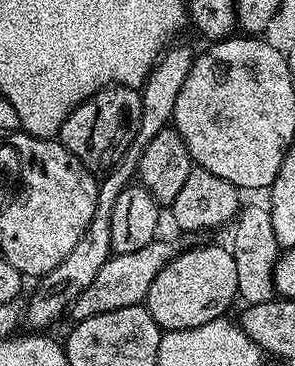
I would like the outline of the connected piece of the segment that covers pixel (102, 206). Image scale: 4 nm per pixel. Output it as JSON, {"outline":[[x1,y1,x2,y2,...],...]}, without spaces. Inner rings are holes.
{"outline":[[170,46,154,63,153,72,146,77,140,88,141,120,139,121,139,129,135,133,127,153,123,153,119,162,98,182,97,208,95,209,95,217,91,217,91,225,87,225,79,245,75,245,75,249,71,249,71,253,67,253,67,257,63,257,63,261,59,261,59,265,55,265,55,269,51,269,51,273,40,280,41,288,30,297,29,304,27,302,24,304,23,319,26,324,29,322,33,326,30,328,49,329,49,326,64,311,66,314,72,308,73,302,79,297,79,293,83,293,87,289,87,285,91,285,91,281,95,281,95,273,99,273,99,269,103,269,103,265,113,254,111,249,111,209,115,205,115,201,119,201,119,193,123,193,123,189,134,182,137,166,143,157,143,149,147,149,151,137,155,137,155,133,170,126,175,109,175,97,179,97,179,89,183,87,183,81,187,81,187,73,195,58,195,51,192,51,191,48,177,46]]}

